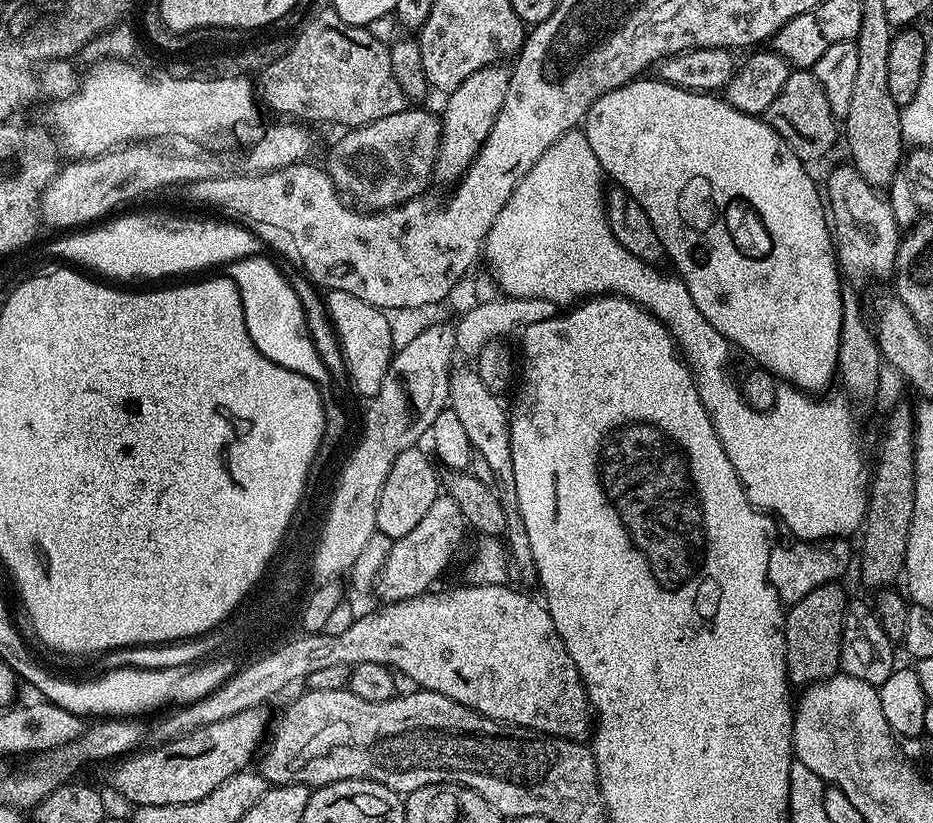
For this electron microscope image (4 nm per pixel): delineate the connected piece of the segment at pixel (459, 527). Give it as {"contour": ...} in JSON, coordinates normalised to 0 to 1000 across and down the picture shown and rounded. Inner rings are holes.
{"contour":[[[478,600],[468,603],[465,615],[457,620],[452,634],[439,644],[429,656],[420,659],[420,668],[412,684],[412,691],[407,694],[405,708],[401,719],[408,724],[412,731],[426,729],[438,729],[445,724],[456,723],[459,714],[480,690],[480,684],[489,676],[493,660],[497,656],[499,638],[495,620],[491,617],[491,610]]]}

